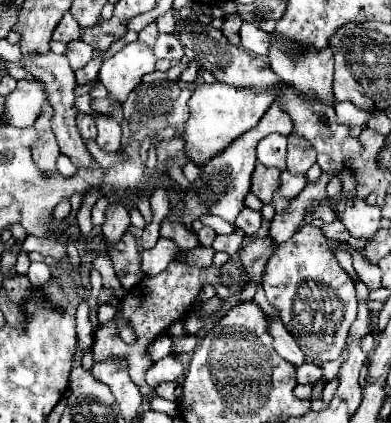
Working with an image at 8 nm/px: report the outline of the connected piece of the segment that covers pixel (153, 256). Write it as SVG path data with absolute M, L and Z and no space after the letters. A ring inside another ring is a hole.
M159 239L153 249L145 249L141 253L143 273L157 275L159 271L163 271L163 267L167 267L171 263L173 257L177 257L177 253L179 253L179 249L171 239Z

